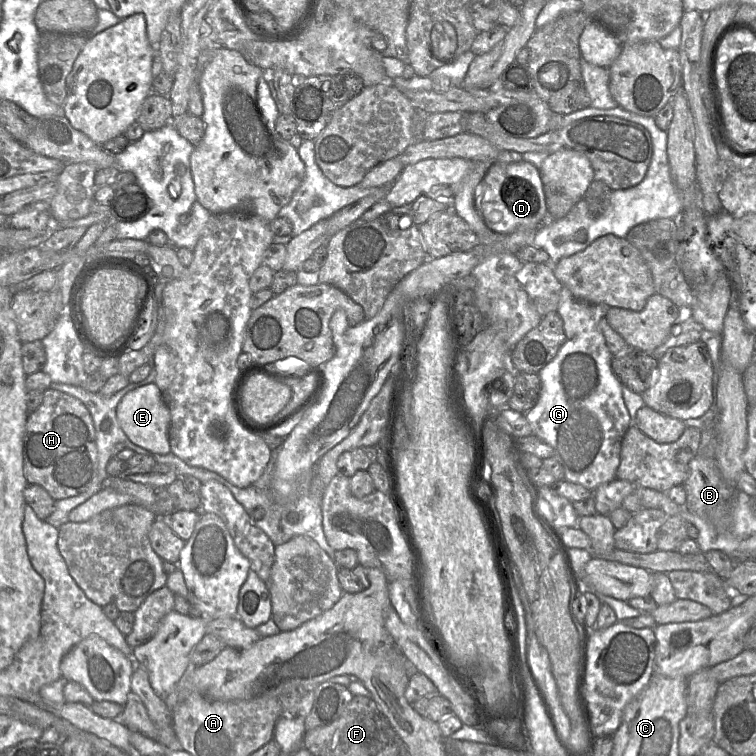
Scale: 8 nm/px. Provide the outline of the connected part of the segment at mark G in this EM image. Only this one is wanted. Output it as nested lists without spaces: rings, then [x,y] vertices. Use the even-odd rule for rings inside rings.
[[[562,287],[556,313],[563,321],[565,341],[556,356],[538,372],[541,393],[537,403],[525,413],[533,434],[553,448],[554,455],[563,466],[564,479],[590,491],[616,478],[621,442],[632,425],[622,395],[622,384],[611,368],[612,354],[598,326],[600,319],[606,318],[607,311],[607,306],[578,300]]]

